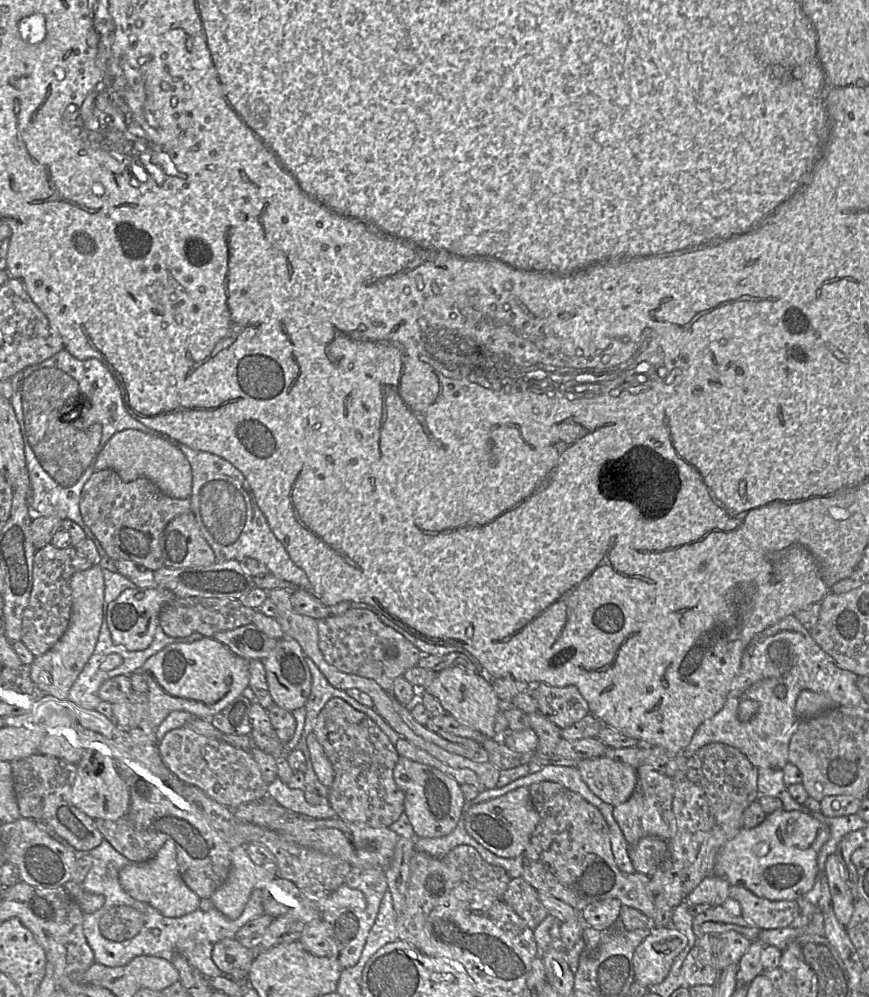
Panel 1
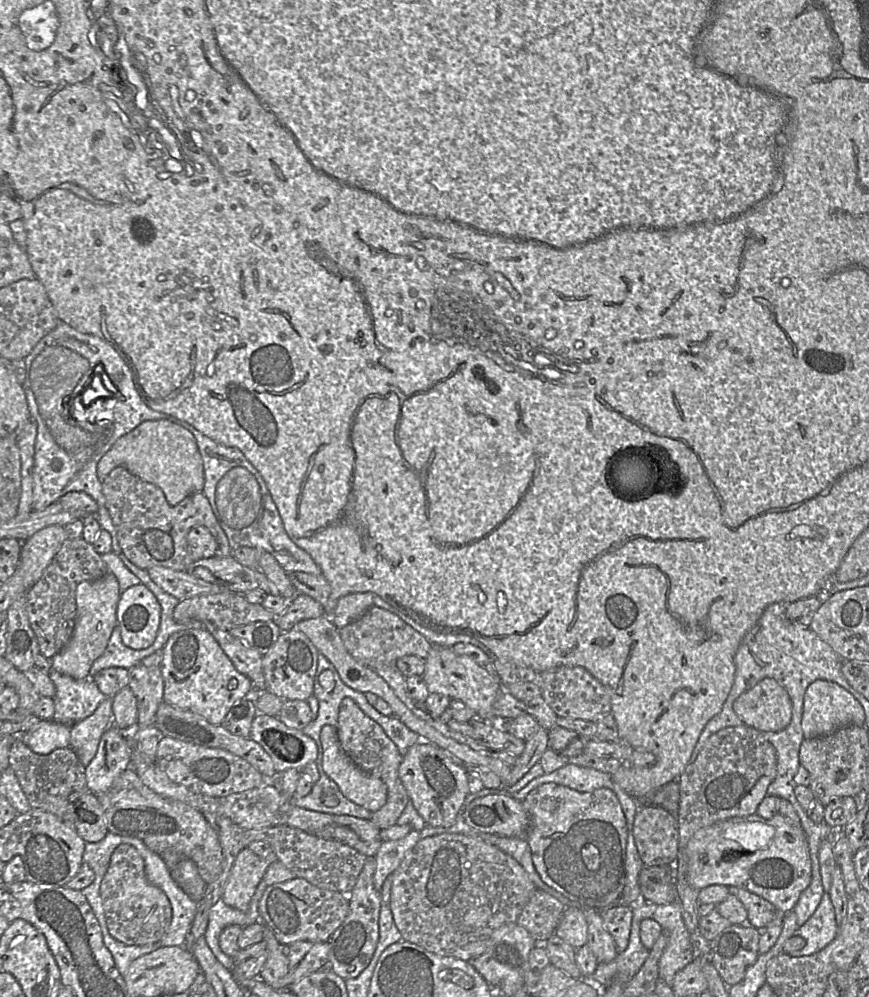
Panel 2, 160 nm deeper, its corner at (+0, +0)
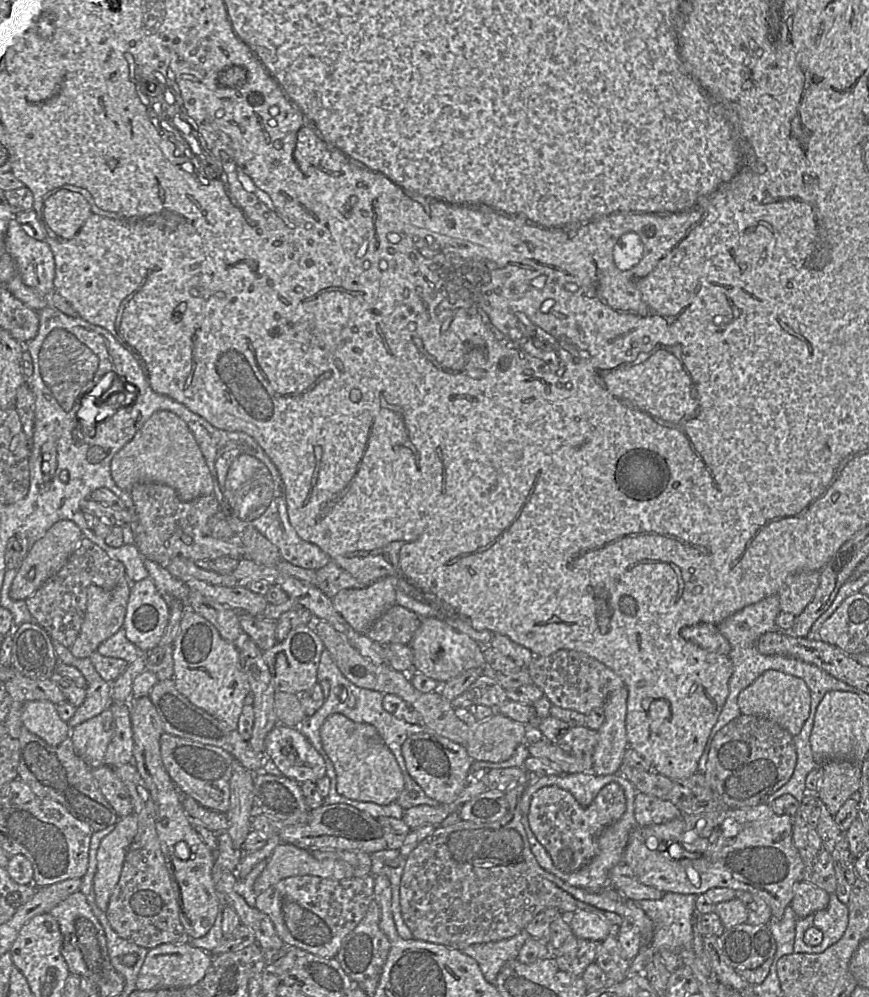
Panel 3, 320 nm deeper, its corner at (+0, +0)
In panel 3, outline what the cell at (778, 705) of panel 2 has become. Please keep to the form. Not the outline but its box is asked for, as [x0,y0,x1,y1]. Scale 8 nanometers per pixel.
[737,670,811,736]

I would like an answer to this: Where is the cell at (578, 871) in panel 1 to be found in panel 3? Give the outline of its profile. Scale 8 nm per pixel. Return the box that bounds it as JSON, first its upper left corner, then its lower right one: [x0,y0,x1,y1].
[528,782,625,873]

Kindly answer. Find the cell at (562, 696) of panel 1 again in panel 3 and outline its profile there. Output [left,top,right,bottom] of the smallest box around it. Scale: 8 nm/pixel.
[528,650,623,715]

